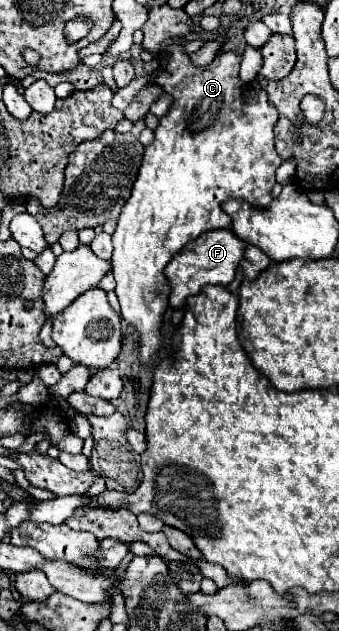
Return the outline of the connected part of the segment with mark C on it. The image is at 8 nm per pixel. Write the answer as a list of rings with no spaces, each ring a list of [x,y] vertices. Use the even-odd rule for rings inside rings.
[[[179,43],[167,45],[171,51],[165,71],[157,77],[167,93],[173,95],[171,111],[161,117],[155,129],[155,141],[145,147],[143,165],[139,177],[133,185],[131,197],[123,205],[117,229],[113,233],[113,269],[117,287],[115,293],[121,303],[121,317],[127,325],[135,327],[139,333],[139,365],[147,365],[151,357],[163,347],[163,311],[169,301],[171,285],[163,273],[165,265],[185,249],[187,243],[211,229],[229,229],[231,217],[223,211],[223,203],[229,199],[243,199],[255,207],[269,207],[273,201],[271,189],[275,185],[275,169],[281,165],[281,157],[273,143],[275,107],[267,101],[265,91],[253,91],[247,83],[239,79],[239,61],[235,53],[223,53],[213,59],[207,67],[193,67],[189,55]]]

